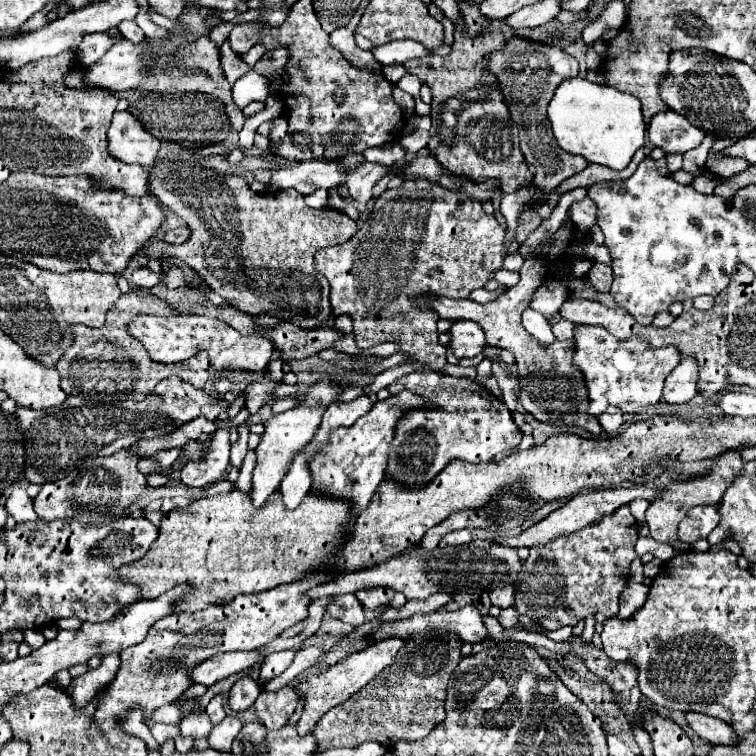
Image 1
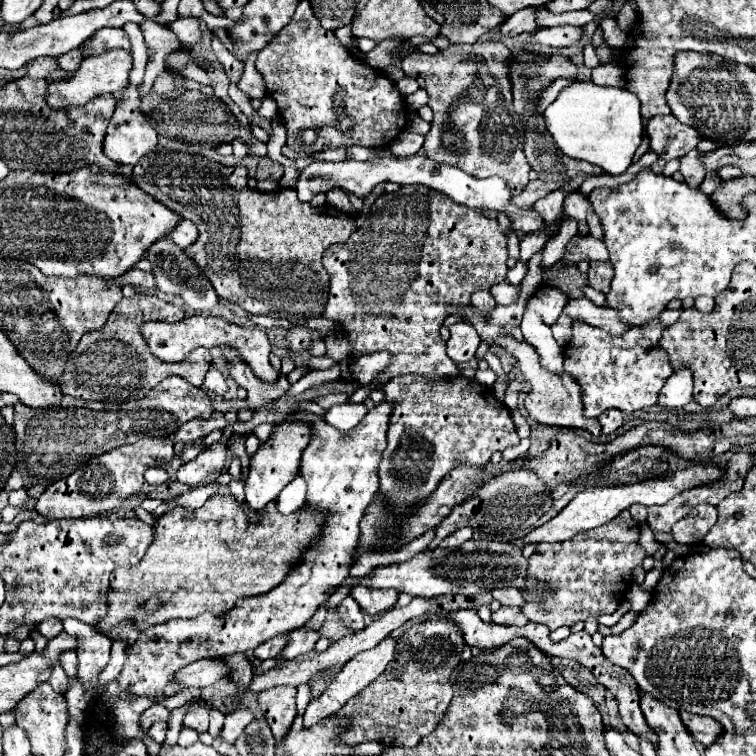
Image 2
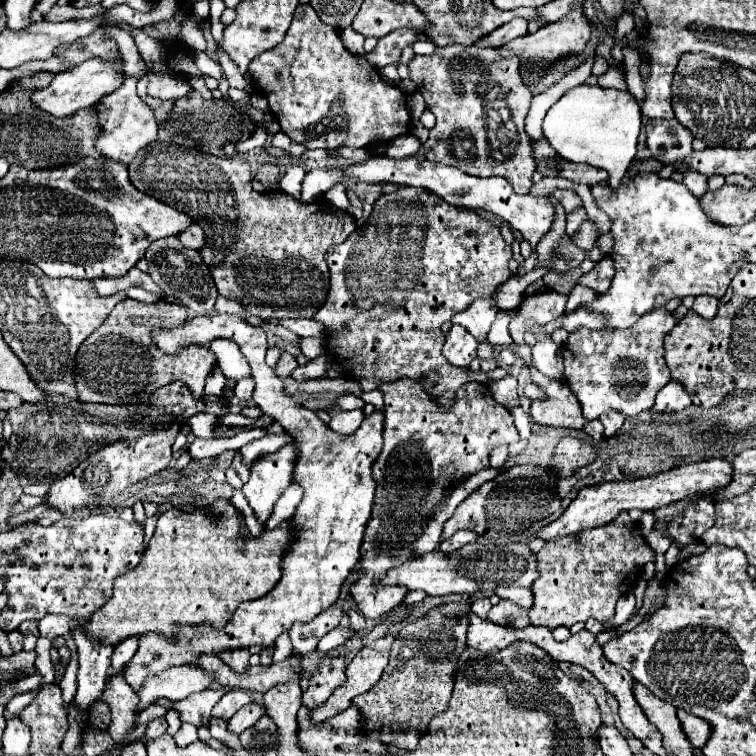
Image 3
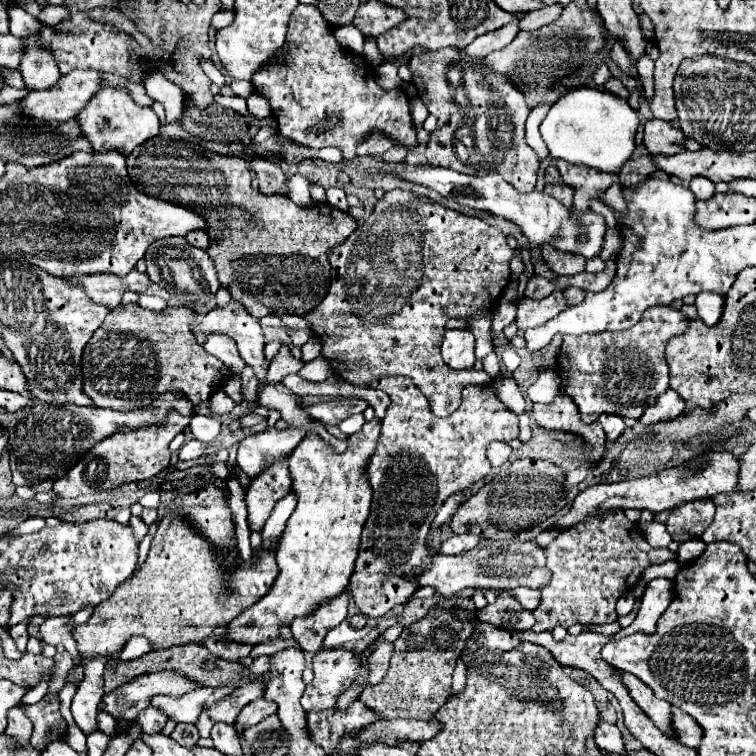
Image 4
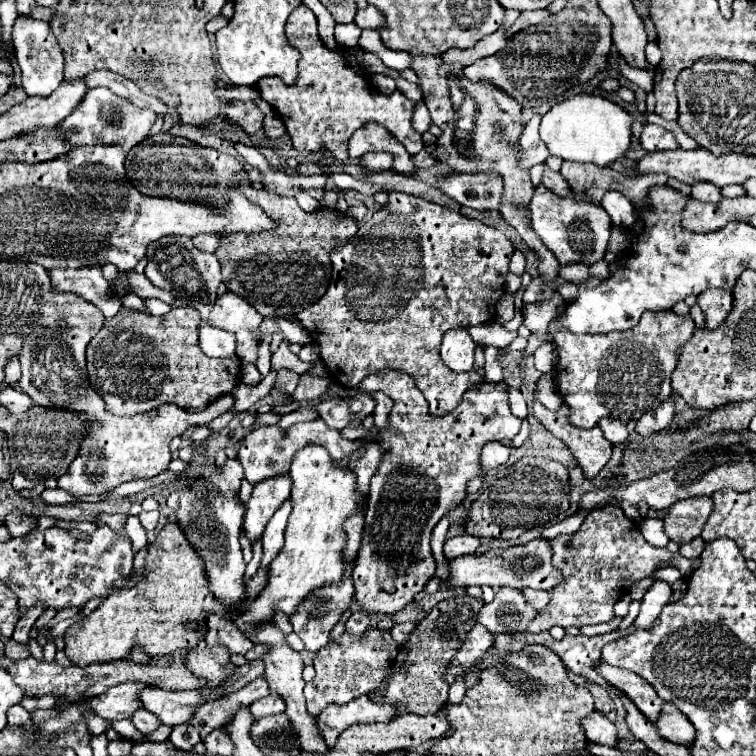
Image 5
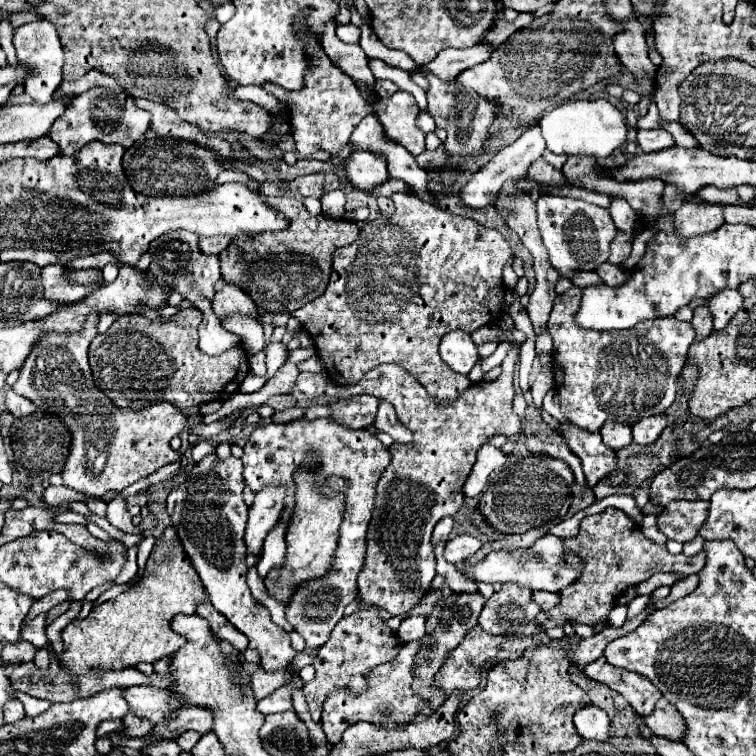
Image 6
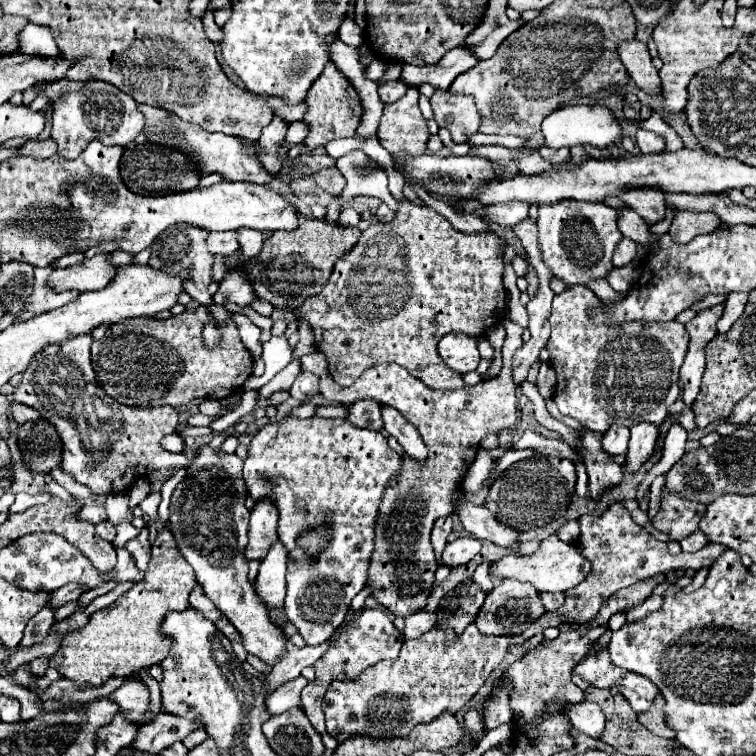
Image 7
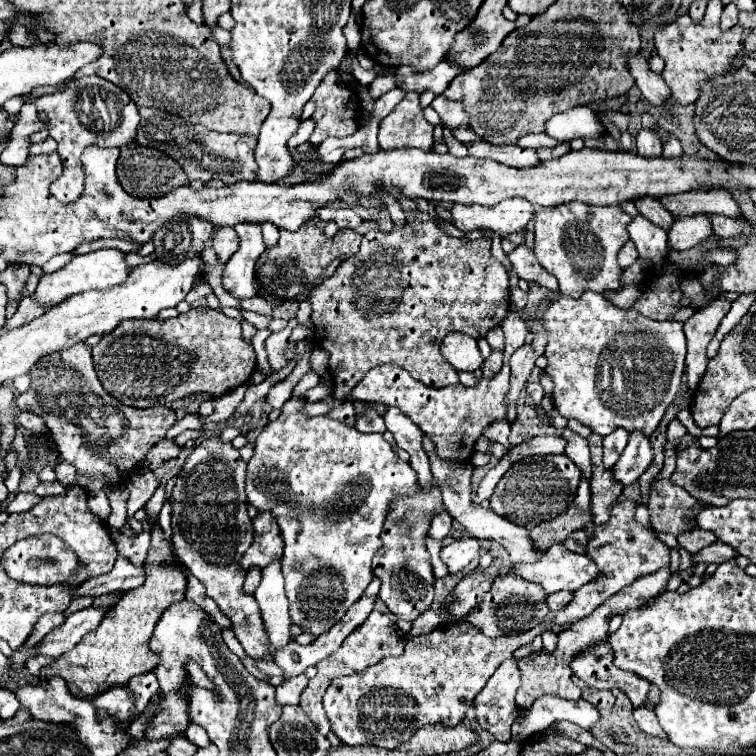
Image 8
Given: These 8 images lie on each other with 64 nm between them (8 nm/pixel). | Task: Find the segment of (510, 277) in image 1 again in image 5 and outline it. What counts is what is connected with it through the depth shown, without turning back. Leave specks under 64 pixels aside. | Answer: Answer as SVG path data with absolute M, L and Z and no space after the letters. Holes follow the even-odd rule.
M496 172L446 174L436 178L436 188L462 206L476 210L500 212L504 196L504 180ZM534 194L528 204L528 212L530 212L530 228L556 254L560 264L570 262L592 264L604 258L612 220L602 206L598 204L586 206L586 202L576 202L572 198L558 198L554 194Z

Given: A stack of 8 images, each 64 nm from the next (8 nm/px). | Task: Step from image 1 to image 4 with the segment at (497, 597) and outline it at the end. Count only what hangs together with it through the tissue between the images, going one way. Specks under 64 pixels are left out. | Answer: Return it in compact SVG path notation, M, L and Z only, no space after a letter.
M512 588L508 590L512 592L512 596L516 596L516 600L520 600L520 604L528 610L534 610L540 604L540 592L532 590L532 588Z

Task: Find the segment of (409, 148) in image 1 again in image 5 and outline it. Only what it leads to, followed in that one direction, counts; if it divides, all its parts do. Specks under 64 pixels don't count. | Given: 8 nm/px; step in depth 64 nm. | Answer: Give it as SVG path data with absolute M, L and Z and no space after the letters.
M374 152L374 154L366 154L364 156L364 168L372 170L372 172L382 172L386 168L392 168L394 156L390 152Z

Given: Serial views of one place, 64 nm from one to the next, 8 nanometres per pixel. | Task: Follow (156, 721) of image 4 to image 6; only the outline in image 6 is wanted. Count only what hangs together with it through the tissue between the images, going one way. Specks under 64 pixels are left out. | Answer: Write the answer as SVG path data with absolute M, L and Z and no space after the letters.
M132 714L124 716L122 722L126 724L126 730L124 730L126 736L146 736L154 728L152 722L148 722L148 720L140 718L140 716L132 716Z

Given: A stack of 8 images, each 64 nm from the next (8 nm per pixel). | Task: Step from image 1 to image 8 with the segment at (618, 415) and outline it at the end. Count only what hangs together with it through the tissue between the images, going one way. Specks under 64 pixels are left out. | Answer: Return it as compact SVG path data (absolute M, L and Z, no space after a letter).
M616 428L616 432L604 436L604 466L612 468L616 464L616 460L626 448L626 442L628 442L628 432L624 432L624 428Z

